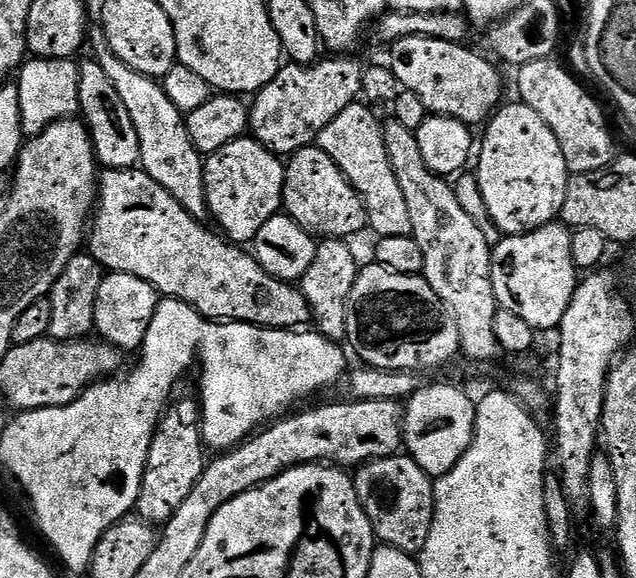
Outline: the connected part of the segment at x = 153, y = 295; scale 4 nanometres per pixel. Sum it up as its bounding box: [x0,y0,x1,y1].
[94,272,161,353]

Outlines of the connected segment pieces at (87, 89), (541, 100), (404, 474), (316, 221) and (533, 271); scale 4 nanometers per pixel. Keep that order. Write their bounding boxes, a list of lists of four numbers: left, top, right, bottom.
[[79,58,140,169],[516,58,614,174],[354,454,436,554],[282,146,368,240],[492,222,578,333]]

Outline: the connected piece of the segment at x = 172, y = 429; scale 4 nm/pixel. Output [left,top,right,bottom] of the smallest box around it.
[134,400,206,526]

